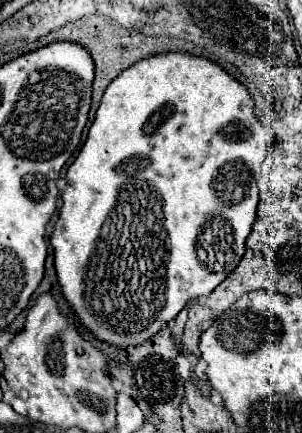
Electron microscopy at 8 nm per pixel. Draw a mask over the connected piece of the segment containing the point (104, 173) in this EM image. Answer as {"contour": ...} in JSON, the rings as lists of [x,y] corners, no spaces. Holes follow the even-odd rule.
{"contour":[[[158,53],[156,57],[148,57],[144,61],[136,61],[124,69],[104,91],[102,103],[96,111],[96,119],[88,131],[88,139],[84,141],[78,157],[66,171],[66,189],[62,193],[62,209],[60,219],[50,235],[50,243],[54,247],[54,265],[58,273],[58,281],[62,287],[64,299],[72,305],[78,319],[84,327],[88,327],[96,339],[108,341],[118,347],[126,345],[140,345],[156,335],[162,325],[172,321],[194,297],[208,295],[214,287],[218,287],[240,263],[244,255],[244,243],[250,235],[252,223],[256,219],[256,205],[258,205],[258,177],[264,159],[268,157],[268,149],[272,147],[274,133],[268,125],[264,125],[254,115],[254,101],[248,89],[226,69],[218,63],[196,57],[190,53]],[[92,285],[90,303],[86,303],[86,287]]]}

